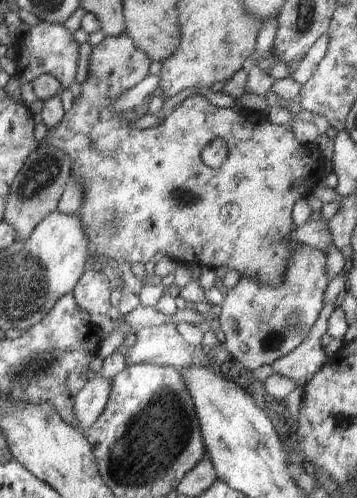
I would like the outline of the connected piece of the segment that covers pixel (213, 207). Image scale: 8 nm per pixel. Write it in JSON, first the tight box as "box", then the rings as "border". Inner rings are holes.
{"box":[39,34,326,287],"border":[[[125,34],[119,37],[105,36],[104,40],[93,47],[91,54],[89,73],[87,79],[81,84],[81,92],[78,98],[73,100],[73,108],[64,112],[61,123],[53,129],[48,128],[47,136],[43,138],[43,142],[39,146],[54,147],[61,150],[70,159],[70,170],[75,177],[78,177],[83,188],[84,202],[78,213],[83,233],[86,234],[89,254],[90,250],[94,249],[94,258],[105,259],[111,262],[115,267],[121,263],[127,263],[130,267],[143,264],[145,265],[158,252],[163,252],[171,260],[175,260],[179,265],[199,265],[203,268],[217,269],[220,265],[228,266],[229,270],[235,269],[240,273],[240,276],[249,276],[261,285],[267,287],[277,287],[286,276],[286,271],[292,253],[294,252],[297,242],[291,242],[291,232],[294,232],[297,226],[293,222],[292,211],[294,204],[303,198],[308,198],[313,194],[314,188],[325,180],[326,176],[326,158],[325,154],[319,150],[315,144],[300,144],[295,139],[292,126],[289,124],[278,126],[271,124],[263,118],[259,118],[257,114],[245,114],[241,109],[232,108],[217,108],[213,106],[205,97],[194,95],[183,100],[177,108],[174,108],[173,113],[164,120],[162,125],[157,128],[140,130],[138,128],[128,127],[126,120],[119,117],[121,112],[114,112],[113,104],[117,98],[133,88],[137,83],[141,82],[149,75],[151,66],[149,58],[135,47],[135,44]],[[213,140],[221,140],[227,148],[227,159],[223,166],[212,168],[206,166],[201,159],[203,148],[208,146]]]}

